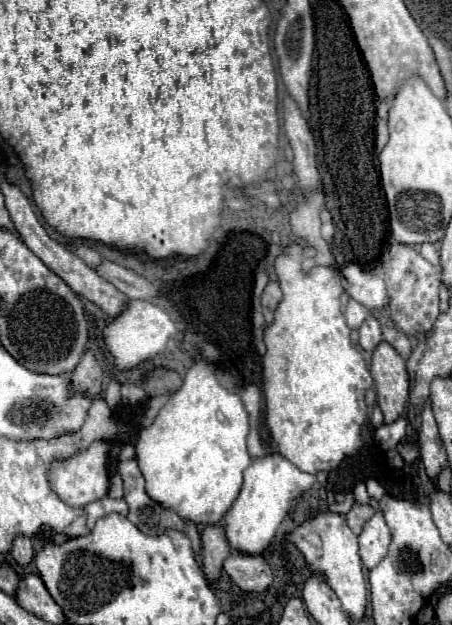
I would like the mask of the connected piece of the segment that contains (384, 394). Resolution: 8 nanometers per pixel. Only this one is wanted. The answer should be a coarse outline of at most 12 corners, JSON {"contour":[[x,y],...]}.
{"contour":[[380,342],[370,372],[384,424],[402,416],[410,382],[406,360]]}

